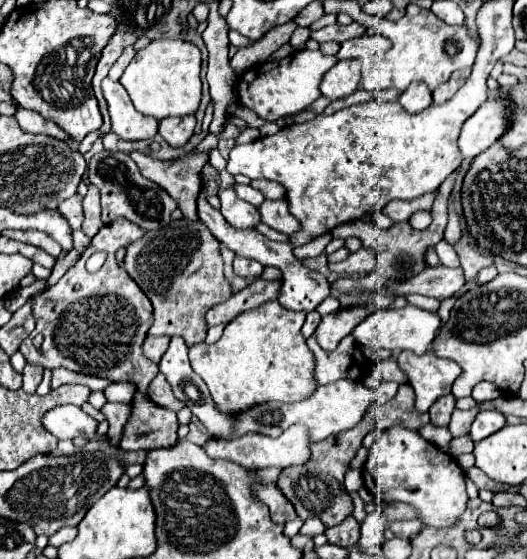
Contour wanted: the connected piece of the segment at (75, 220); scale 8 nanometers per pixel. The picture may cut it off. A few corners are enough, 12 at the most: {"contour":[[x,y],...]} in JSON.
{"contour":[[78,193],[60,203],[66,215],[74,229],[82,227],[82,197]]}

